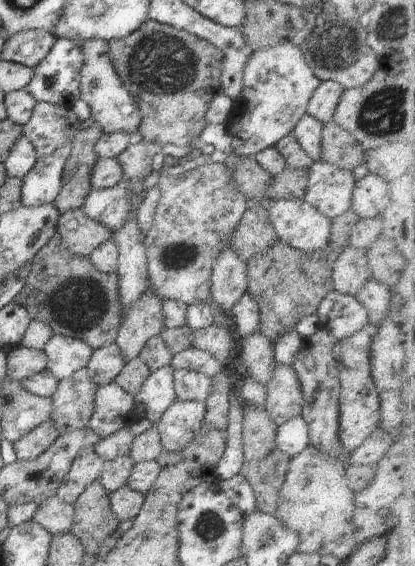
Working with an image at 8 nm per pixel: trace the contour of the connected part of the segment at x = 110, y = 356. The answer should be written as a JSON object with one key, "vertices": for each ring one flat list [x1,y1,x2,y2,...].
{"vertices":[[113,343,94,350,86,368,92,382,100,387,112,383,120,375,126,364,120,348]]}

